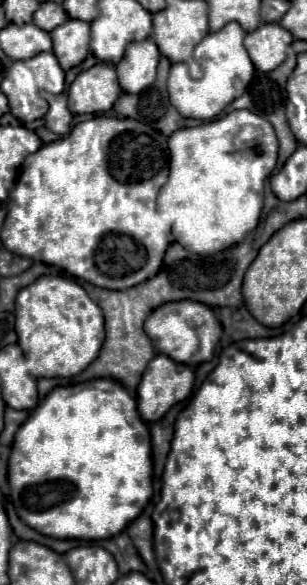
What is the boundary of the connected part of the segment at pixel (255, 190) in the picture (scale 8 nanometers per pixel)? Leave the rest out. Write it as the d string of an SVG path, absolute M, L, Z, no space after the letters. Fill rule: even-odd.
M235 110L223 118L217 118L213 122L199 124L195 128L183 128L169 136L169 180L159 192L157 208L159 212L165 212L173 220L173 238L175 242L183 244L189 252L199 252L203 256L213 256L215 252L229 248L231 244L239 244L239 240L245 240L249 232L253 232L261 218L263 208L263 186L273 168L277 166L277 136L275 130L267 120L253 114L251 110ZM243 126L255 126L261 128L261 132L267 136L267 152L259 154L243 154L235 150L235 136Z

